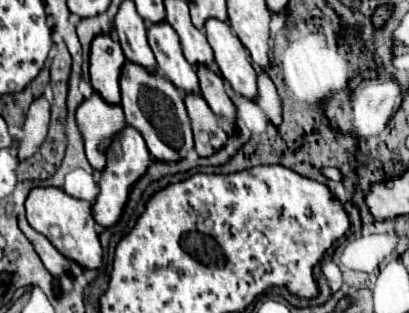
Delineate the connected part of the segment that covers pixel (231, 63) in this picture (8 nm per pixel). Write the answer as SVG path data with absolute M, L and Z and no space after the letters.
M209 17L205 21L205 35L215 53L215 63L221 69L223 79L229 81L231 89L247 99L257 97L257 73L249 61L247 49L233 33L227 21Z

